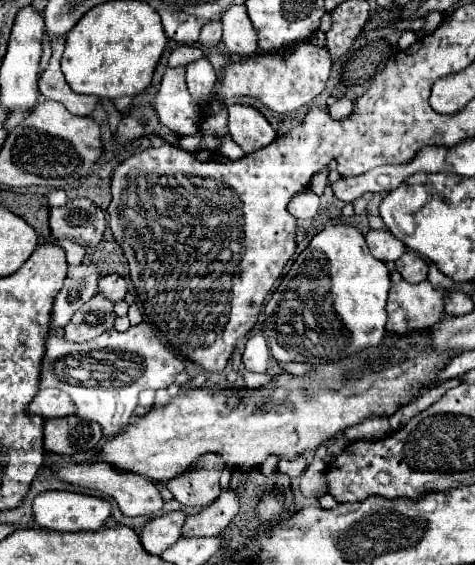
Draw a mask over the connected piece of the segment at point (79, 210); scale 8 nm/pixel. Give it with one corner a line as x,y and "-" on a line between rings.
74,199
62,207
50,207
50,229
56,239
70,239
82,247
94,247
104,237
106,213
88,199

